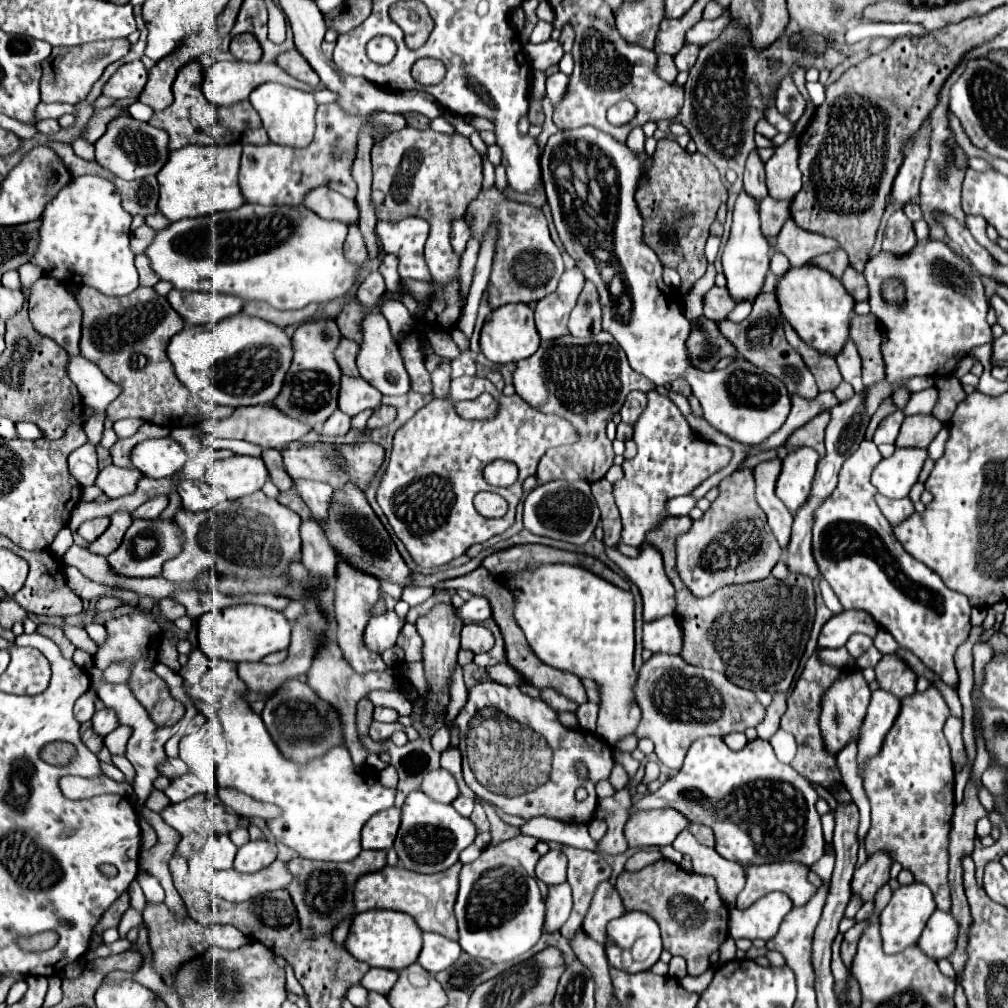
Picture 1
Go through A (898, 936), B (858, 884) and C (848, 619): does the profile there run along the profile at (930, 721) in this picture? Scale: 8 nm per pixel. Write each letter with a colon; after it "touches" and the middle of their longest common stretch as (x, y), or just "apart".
A: touches (930, 889)
B: touches (884, 853)
C: apart

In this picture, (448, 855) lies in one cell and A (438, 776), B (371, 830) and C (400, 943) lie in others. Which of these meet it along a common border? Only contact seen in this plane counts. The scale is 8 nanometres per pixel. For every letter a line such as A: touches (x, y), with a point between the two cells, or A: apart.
A: touches (434, 798)
B: touches (398, 828)
C: apart

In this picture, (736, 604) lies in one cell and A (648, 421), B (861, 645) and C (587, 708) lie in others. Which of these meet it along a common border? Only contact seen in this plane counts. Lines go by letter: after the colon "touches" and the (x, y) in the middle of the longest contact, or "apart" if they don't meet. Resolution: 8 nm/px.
A: touches (652, 528)
B: apart
C: apart

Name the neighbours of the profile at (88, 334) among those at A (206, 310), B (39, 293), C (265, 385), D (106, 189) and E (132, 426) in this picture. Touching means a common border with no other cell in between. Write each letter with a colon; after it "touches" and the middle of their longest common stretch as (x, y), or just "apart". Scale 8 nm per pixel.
A: touches (176, 310)
B: touches (81, 322)
C: touches (183, 383)
D: touches (103, 292)
E: touches (129, 418)

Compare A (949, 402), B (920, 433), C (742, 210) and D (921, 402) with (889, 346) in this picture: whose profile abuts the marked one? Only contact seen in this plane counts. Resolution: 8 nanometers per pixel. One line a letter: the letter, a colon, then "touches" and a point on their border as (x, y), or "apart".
A: touches (944, 376)
B: touches (899, 429)
C: apart
D: touches (904, 405)

